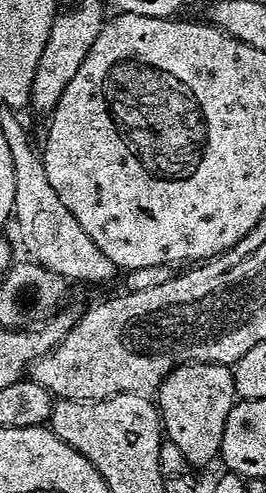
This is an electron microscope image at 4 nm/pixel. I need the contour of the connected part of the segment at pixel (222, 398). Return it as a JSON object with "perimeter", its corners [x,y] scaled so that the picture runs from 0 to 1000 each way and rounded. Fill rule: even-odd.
{"perimeter":[[[684,736],[620,763],[620,773],[583,793],[583,819],[605,842],[617,884],[673,915],[688,915],[714,945],[771,943],[831,917],[831,892],[853,876],[853,856],[883,828],[891,789],[876,781],[876,751],[857,740],[759,740]]]}

